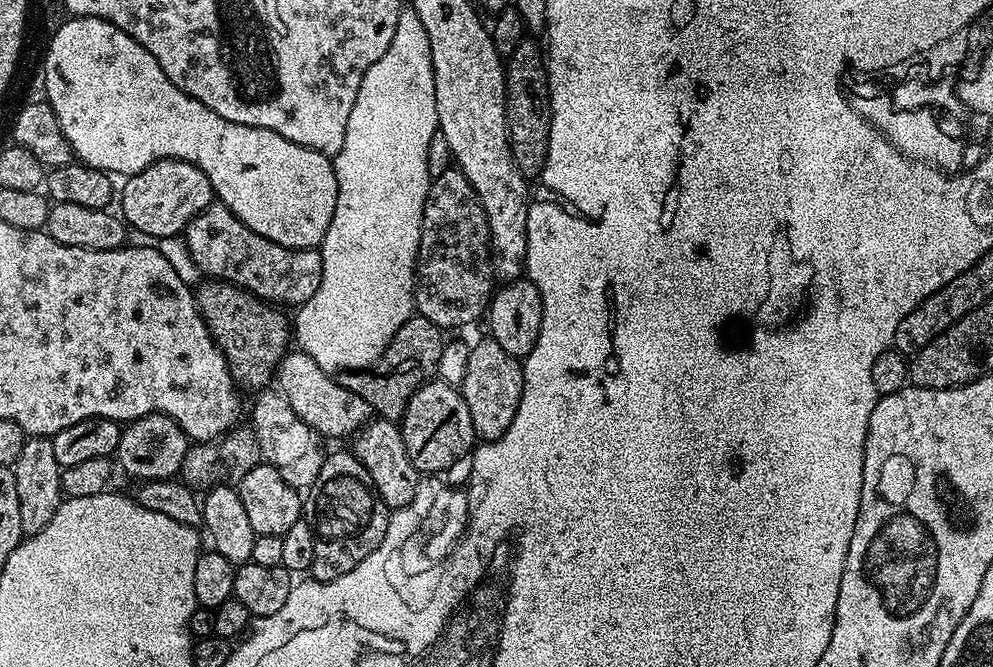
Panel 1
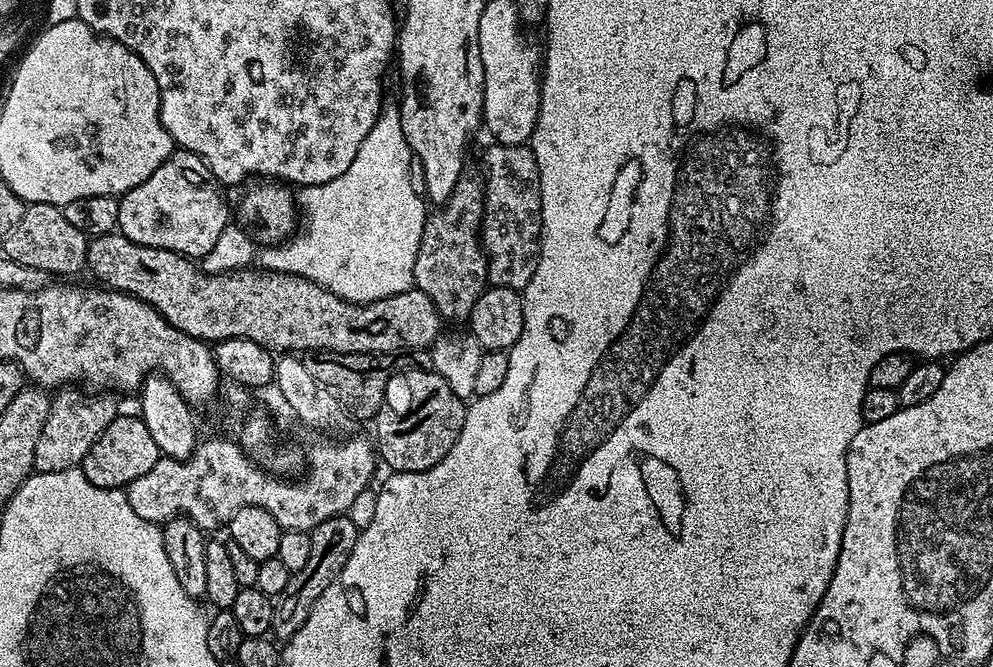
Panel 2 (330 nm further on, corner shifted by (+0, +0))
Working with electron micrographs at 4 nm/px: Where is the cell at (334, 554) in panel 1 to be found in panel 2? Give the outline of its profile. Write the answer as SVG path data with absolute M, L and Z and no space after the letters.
M348 514L326 518L326 522L312 529L310 562L306 562L304 569L292 573L290 582L286 582L286 590L278 597L272 619L272 632L277 641L286 642L301 628L316 599L324 593L326 586L330 586L330 582L334 582L334 578L338 578L340 571L346 566L346 558L350 558L358 535L358 524L352 518Z

